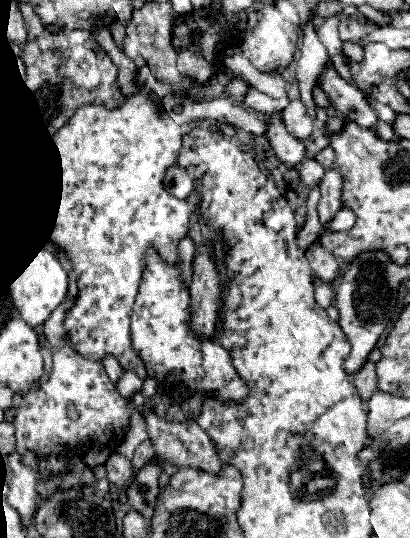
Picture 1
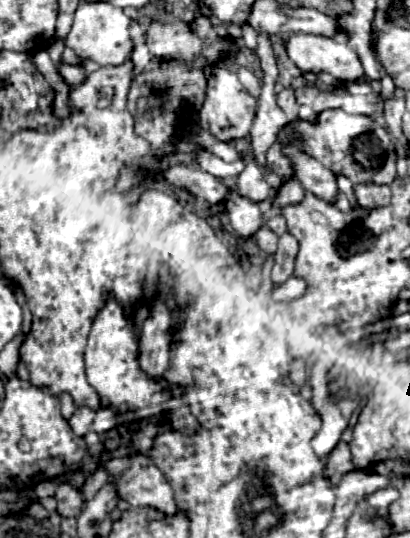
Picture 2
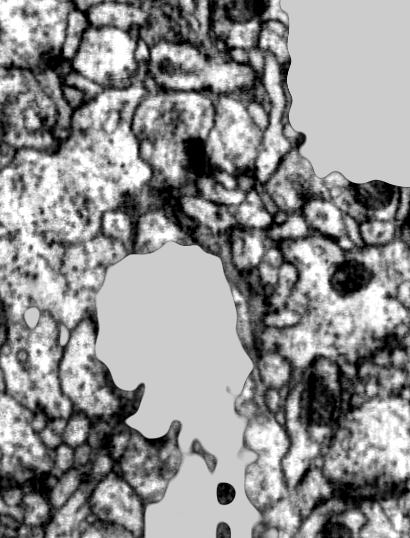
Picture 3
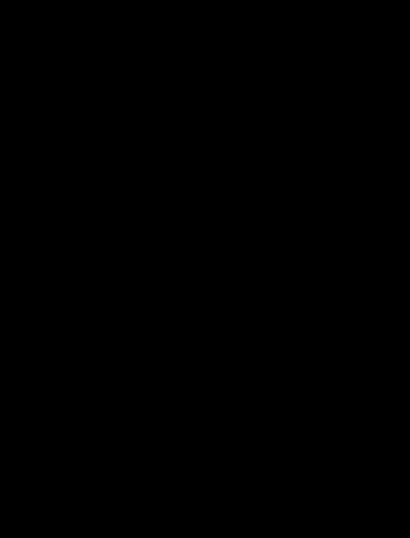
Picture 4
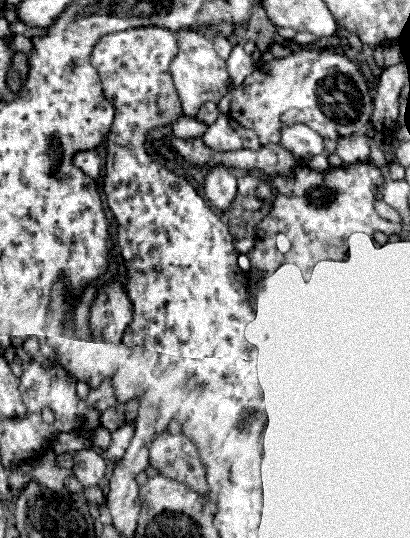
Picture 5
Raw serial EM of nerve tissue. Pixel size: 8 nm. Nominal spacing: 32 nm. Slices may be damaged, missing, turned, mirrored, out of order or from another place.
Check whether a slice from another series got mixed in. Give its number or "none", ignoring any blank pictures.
none

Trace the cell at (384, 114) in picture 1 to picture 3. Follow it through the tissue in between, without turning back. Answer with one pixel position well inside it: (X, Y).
(353, 230)

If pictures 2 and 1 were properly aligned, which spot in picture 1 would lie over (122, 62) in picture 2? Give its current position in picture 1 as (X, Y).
(164, 0)

